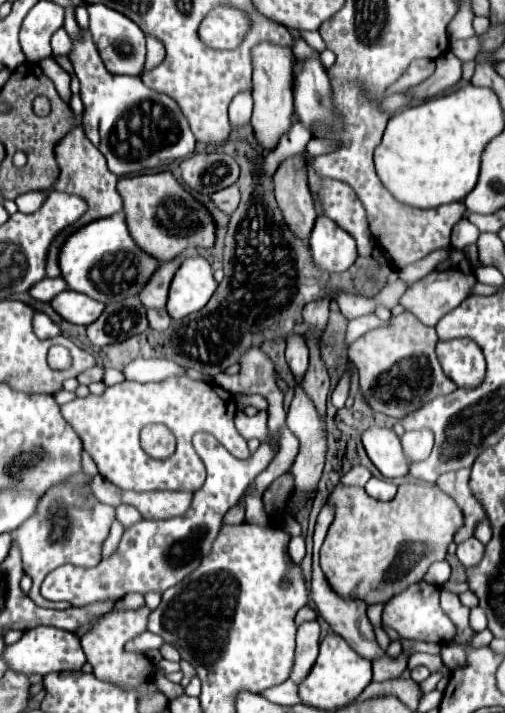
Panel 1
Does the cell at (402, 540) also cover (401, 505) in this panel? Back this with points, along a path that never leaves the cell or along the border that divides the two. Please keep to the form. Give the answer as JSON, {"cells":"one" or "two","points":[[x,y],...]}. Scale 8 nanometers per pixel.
{"cells":"one","points":[[399,523]]}

